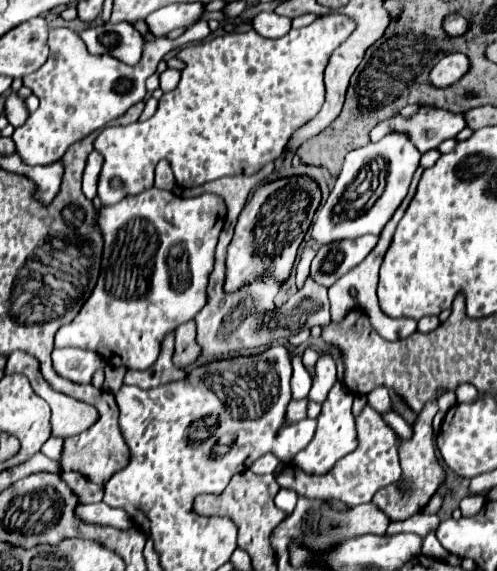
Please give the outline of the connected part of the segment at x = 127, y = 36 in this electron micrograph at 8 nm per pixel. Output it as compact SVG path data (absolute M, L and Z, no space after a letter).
M128 22L96 24L82 30L80 38L90 54L110 54L130 66L140 60L140 48L144 46L144 38Z

